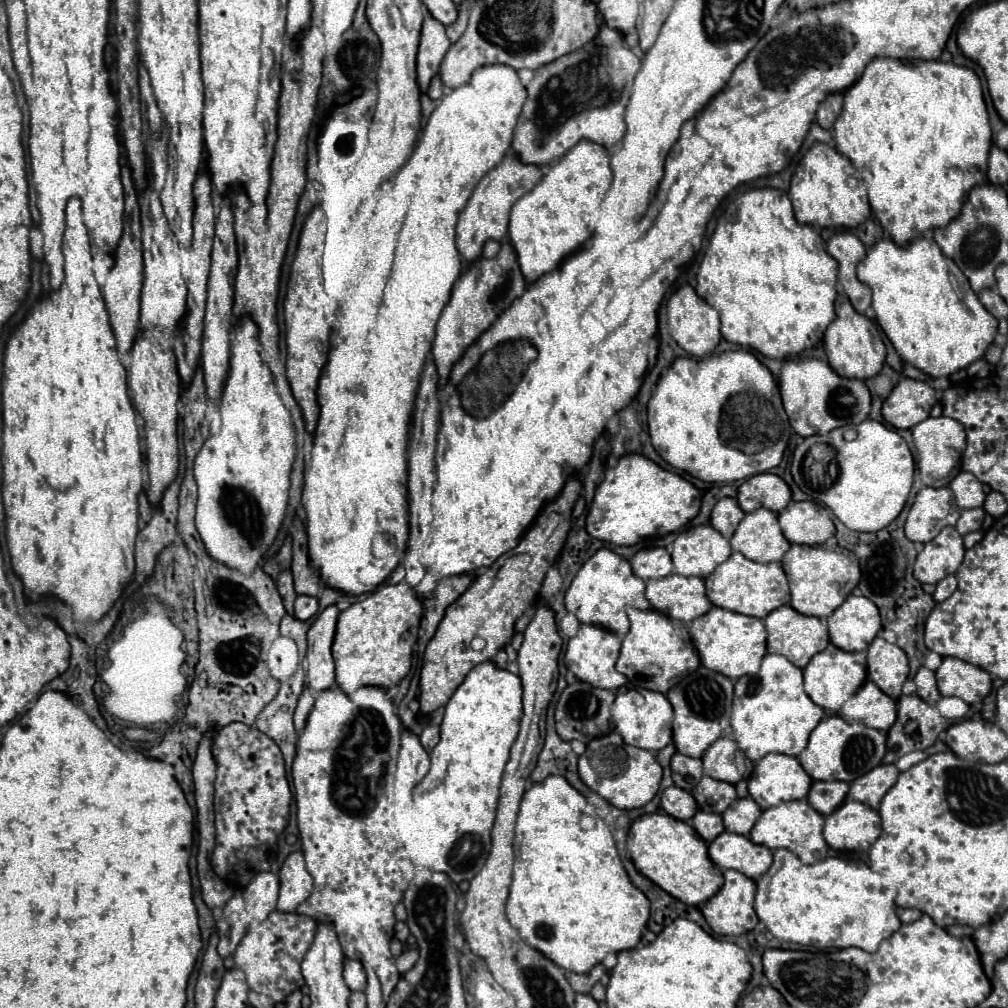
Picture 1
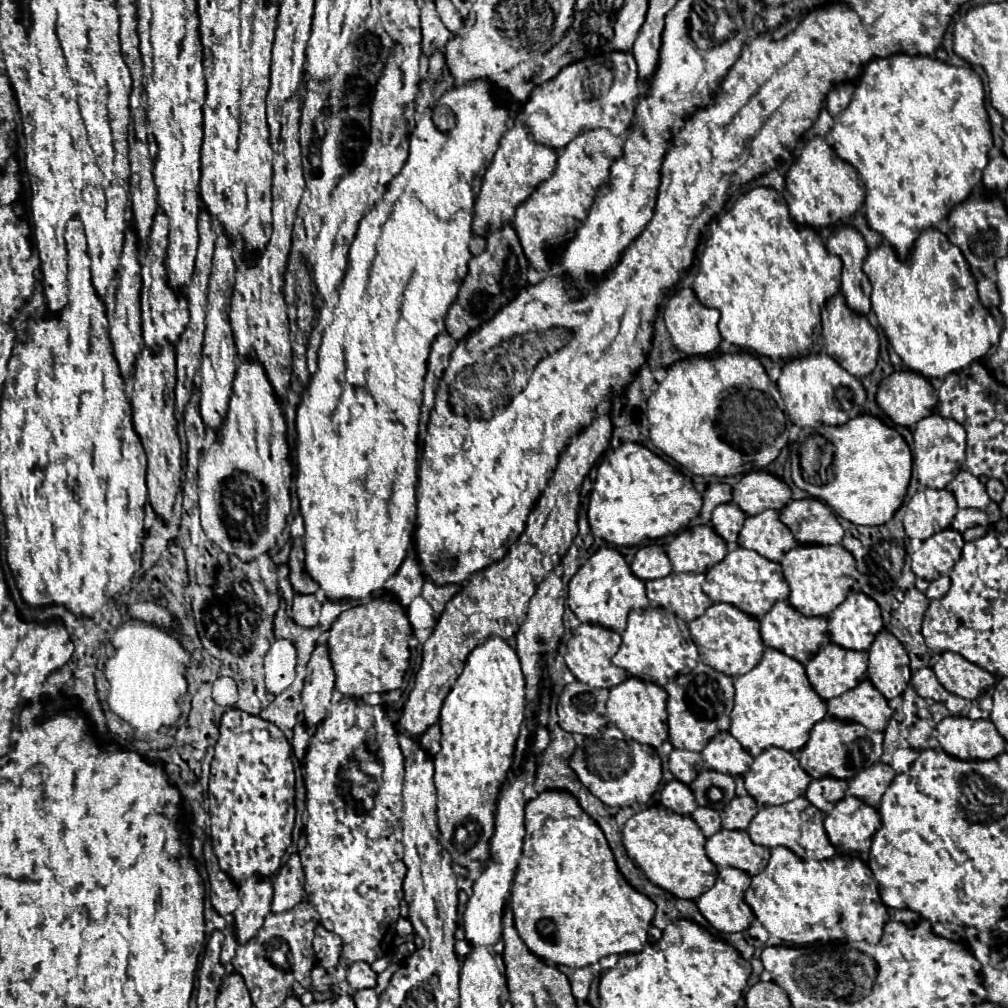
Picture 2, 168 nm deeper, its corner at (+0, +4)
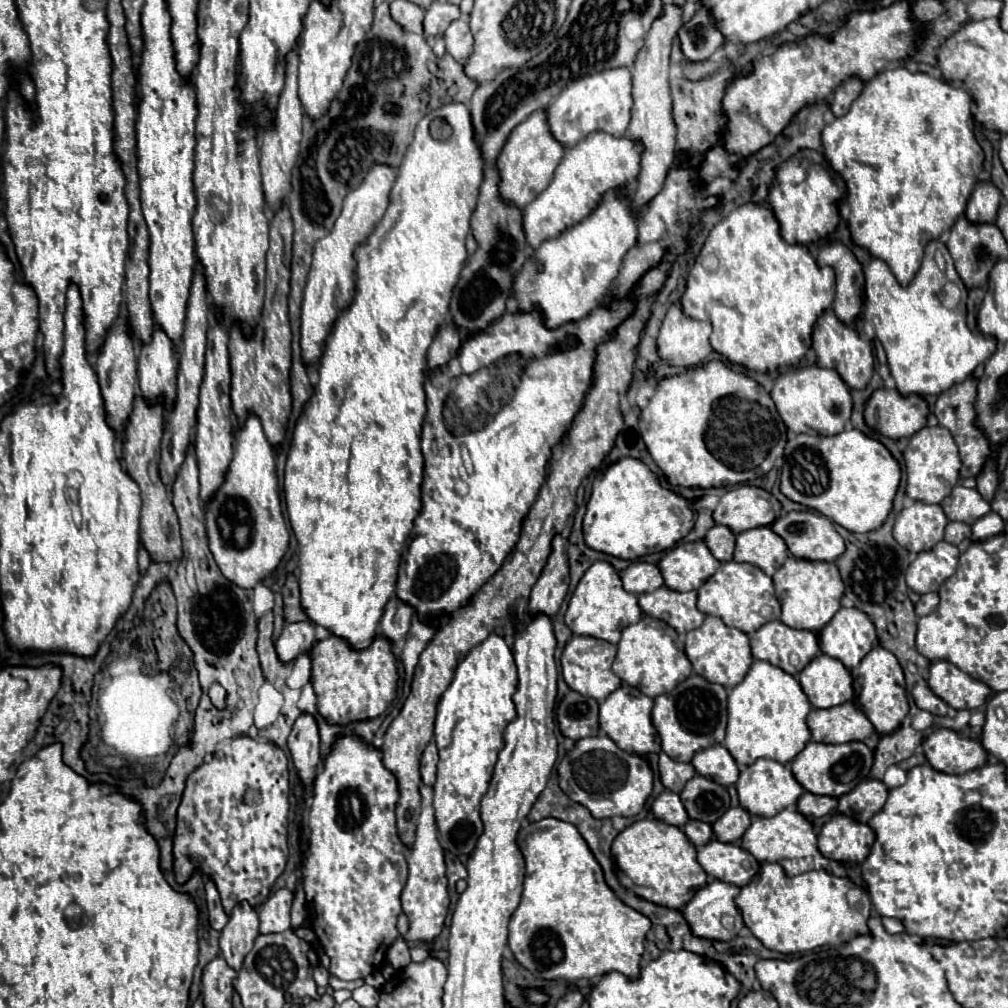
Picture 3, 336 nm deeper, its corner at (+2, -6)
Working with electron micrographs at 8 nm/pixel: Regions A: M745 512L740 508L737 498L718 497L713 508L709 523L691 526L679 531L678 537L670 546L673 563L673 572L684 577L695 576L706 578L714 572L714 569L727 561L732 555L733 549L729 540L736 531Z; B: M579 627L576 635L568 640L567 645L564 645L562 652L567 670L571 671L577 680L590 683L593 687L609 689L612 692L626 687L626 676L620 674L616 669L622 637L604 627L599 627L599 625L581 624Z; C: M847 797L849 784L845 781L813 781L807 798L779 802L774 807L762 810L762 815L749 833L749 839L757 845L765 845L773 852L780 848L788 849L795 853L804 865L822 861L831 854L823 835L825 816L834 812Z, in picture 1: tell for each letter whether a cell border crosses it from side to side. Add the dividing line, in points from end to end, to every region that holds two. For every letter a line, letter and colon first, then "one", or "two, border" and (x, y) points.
A: two, border (708, 523), (719, 532), (729, 539)
B: one
C: two, border (807, 798), (806, 800), (824, 816)

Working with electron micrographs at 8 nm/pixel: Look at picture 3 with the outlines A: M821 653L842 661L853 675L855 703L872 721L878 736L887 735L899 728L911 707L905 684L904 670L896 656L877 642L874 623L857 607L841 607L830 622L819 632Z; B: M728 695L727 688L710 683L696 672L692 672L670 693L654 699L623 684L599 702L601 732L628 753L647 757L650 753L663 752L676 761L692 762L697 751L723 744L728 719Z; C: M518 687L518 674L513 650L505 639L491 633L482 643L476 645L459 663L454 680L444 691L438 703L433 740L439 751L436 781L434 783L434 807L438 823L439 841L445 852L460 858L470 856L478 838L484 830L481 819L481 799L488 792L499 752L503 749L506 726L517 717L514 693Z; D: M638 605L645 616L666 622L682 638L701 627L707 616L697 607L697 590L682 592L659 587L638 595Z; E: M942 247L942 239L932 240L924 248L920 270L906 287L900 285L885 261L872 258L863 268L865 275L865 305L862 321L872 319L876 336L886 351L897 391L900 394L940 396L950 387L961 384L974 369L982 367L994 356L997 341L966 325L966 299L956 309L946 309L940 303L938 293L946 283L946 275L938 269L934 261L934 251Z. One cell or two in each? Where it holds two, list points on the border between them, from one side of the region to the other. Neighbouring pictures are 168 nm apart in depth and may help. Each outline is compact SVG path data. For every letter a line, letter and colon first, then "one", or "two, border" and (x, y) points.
A: two, border (877, 642), (857, 666), (851, 670)
B: two, border (654, 699), (651, 709), (651, 723), (658, 735), (661, 751)
C: one
D: one
E: one

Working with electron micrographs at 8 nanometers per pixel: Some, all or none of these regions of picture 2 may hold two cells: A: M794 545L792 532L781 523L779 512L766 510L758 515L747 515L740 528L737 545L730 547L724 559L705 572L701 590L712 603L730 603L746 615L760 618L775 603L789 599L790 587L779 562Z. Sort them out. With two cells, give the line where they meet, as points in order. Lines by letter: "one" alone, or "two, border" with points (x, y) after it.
A: two, border (737, 544), (755, 550), (769, 560), (778, 563)

